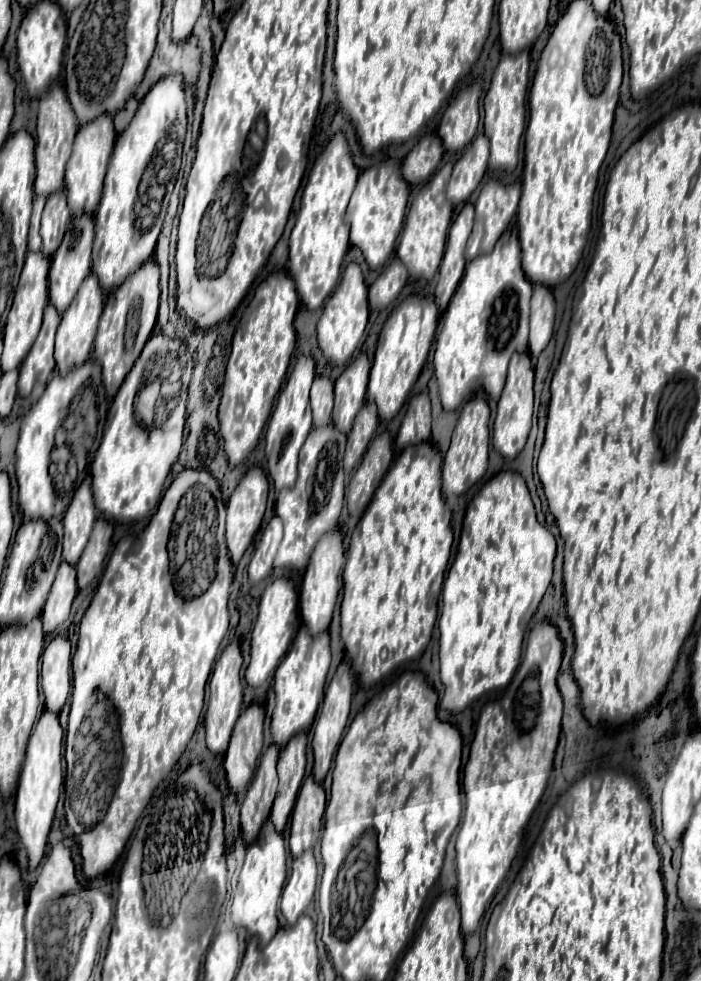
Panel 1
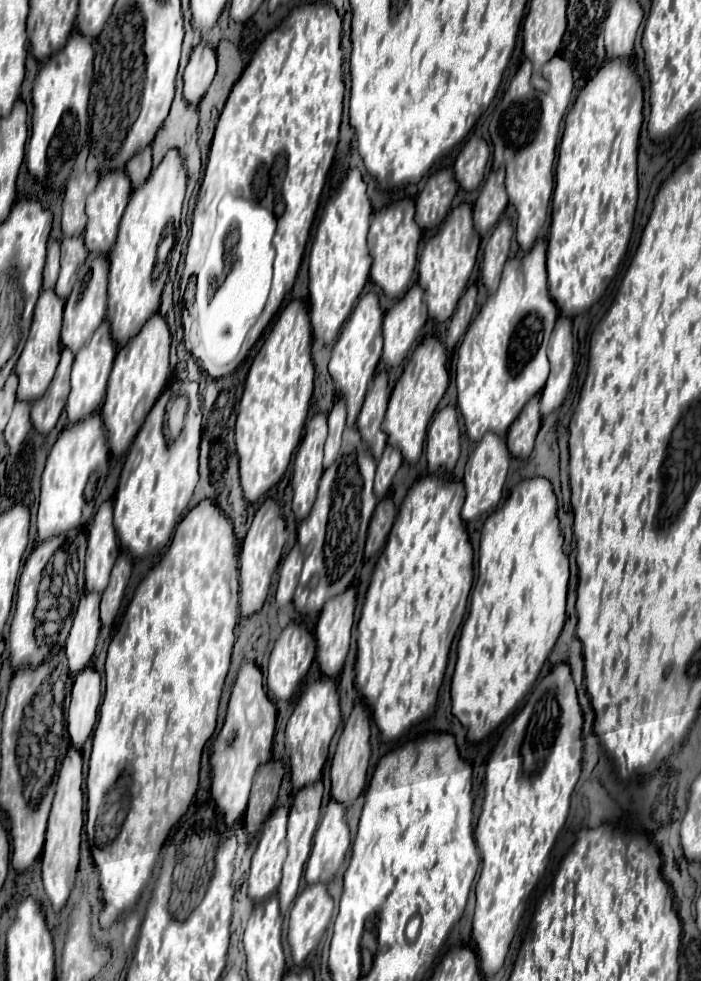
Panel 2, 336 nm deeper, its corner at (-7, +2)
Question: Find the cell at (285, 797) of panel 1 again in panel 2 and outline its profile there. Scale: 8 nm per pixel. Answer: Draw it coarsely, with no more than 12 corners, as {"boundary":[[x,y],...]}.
{"boundary":[[322,781],[304,787],[290,809],[288,857],[278,901],[298,895],[320,821]]}

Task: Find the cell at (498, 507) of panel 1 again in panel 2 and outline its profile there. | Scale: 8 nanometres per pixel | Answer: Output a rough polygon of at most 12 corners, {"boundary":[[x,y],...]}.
{"boundary":[[520,483],[482,527],[452,715],[482,741],[562,633],[556,495]]}

